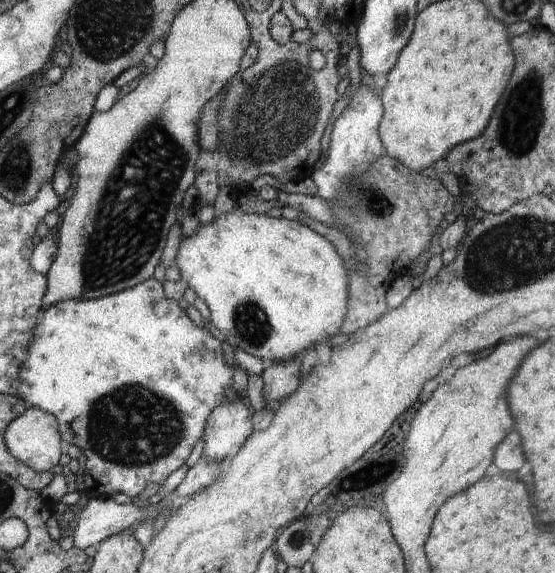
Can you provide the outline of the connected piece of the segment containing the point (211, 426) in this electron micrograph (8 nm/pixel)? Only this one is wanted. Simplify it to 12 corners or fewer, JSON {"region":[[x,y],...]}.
{"region":[[227,401],[210,412],[203,456],[232,458],[252,435],[251,409]]}

